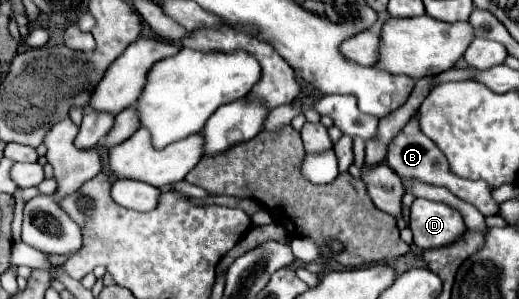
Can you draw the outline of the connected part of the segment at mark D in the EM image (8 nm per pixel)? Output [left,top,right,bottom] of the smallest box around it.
[409,198,467,250]

